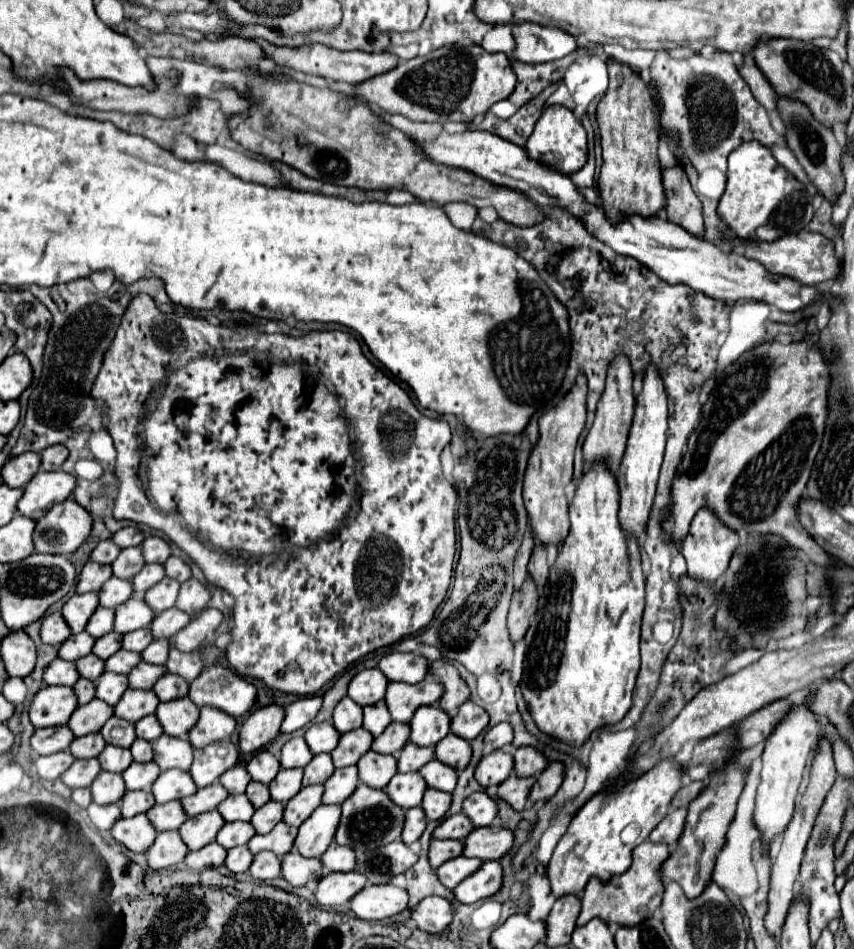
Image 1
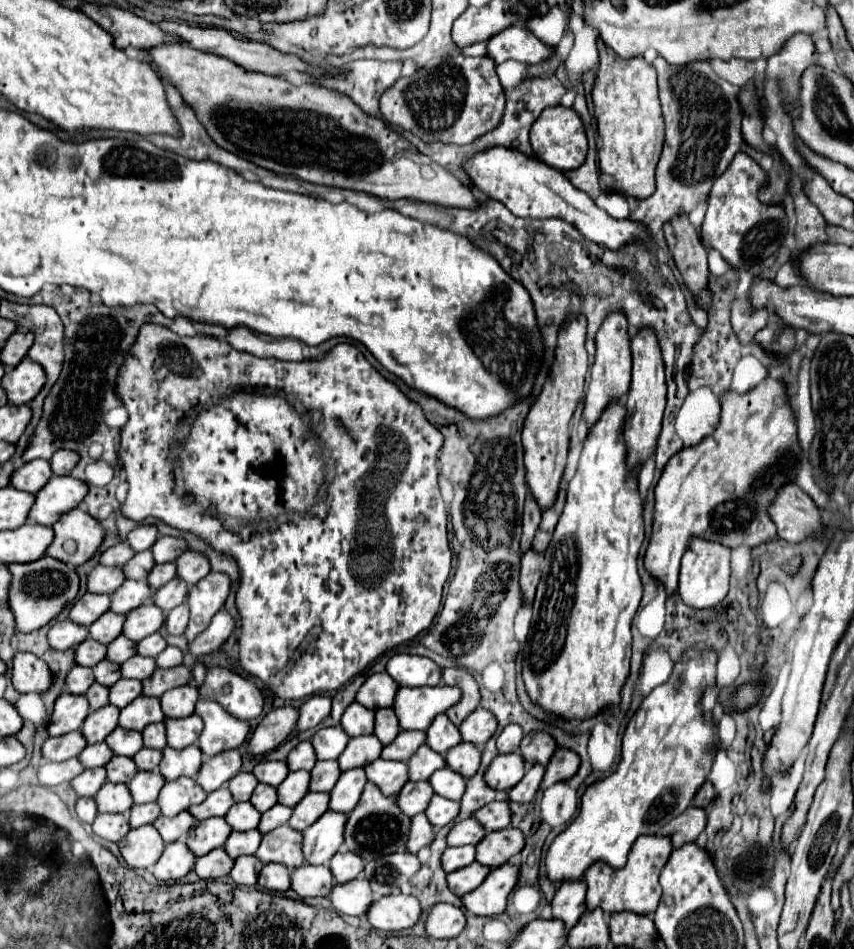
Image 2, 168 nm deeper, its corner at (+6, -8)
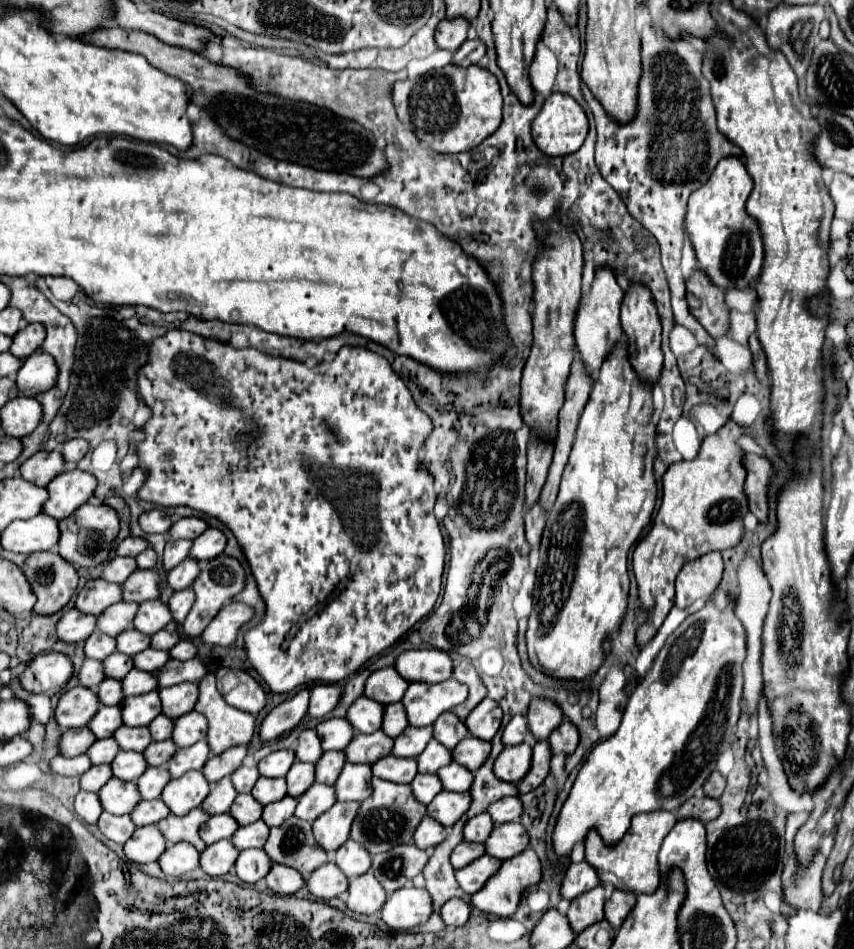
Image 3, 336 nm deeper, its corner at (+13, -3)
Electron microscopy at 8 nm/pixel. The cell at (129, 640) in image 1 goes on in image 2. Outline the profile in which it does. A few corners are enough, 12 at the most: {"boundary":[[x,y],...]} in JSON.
{"boundary":[[159,633],[137,643],[137,653],[157,657],[167,641]]}

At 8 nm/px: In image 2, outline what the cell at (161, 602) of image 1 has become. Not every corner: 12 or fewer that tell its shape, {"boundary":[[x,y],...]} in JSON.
{"boundary":[[175,577],[159,591],[153,603],[163,613],[187,601],[189,585]]}

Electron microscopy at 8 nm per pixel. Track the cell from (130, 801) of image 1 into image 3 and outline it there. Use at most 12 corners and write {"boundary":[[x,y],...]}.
{"boundary":[[140,800],[130,818],[136,826],[156,824],[170,814],[162,800]]}

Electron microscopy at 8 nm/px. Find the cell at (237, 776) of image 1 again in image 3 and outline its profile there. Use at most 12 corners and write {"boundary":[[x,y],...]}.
{"boundary":[[240,766],[232,772],[238,794],[250,792],[260,778],[258,768]]}

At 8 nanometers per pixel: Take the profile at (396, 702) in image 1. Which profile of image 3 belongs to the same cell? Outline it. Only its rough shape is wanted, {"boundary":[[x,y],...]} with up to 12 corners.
{"boundary":[[454,678],[412,682],[402,698],[410,726],[430,726],[462,704],[468,688]]}

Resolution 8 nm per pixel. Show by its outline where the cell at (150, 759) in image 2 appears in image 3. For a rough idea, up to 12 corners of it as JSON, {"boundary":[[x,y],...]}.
{"boundary":[[152,742],[144,754],[148,766],[162,766],[176,752],[174,742]]}

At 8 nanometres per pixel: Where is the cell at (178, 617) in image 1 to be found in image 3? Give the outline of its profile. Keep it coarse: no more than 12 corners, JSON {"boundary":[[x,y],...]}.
{"boundary":[[180,590],[172,594],[168,606],[176,626],[184,622],[194,592]]}

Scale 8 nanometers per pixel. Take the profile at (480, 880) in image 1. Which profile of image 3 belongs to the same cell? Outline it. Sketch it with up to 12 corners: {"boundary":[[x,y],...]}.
{"boundary":[[532,848],[504,860],[470,896],[490,916],[512,916],[522,890],[540,882]]}

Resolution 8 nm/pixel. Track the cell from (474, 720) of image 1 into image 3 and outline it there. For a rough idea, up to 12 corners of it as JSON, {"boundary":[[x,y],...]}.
{"boundary":[[484,698],[468,714],[472,736],[492,740],[500,728],[502,710]]}

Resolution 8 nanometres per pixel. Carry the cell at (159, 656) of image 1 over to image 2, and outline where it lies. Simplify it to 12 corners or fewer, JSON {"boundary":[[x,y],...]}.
{"boundary":[[167,647],[157,655],[157,667],[183,663],[185,653],[179,647]]}

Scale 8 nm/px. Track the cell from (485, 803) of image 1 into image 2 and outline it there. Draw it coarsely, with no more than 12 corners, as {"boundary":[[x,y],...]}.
{"boundary":[[509,801],[489,803],[475,813],[487,831],[511,825]]}

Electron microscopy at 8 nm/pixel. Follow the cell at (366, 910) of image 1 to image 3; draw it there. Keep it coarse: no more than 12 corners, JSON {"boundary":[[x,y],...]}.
{"boundary":[[400,888],[380,908],[392,930],[428,920],[432,900],[426,890]]}

